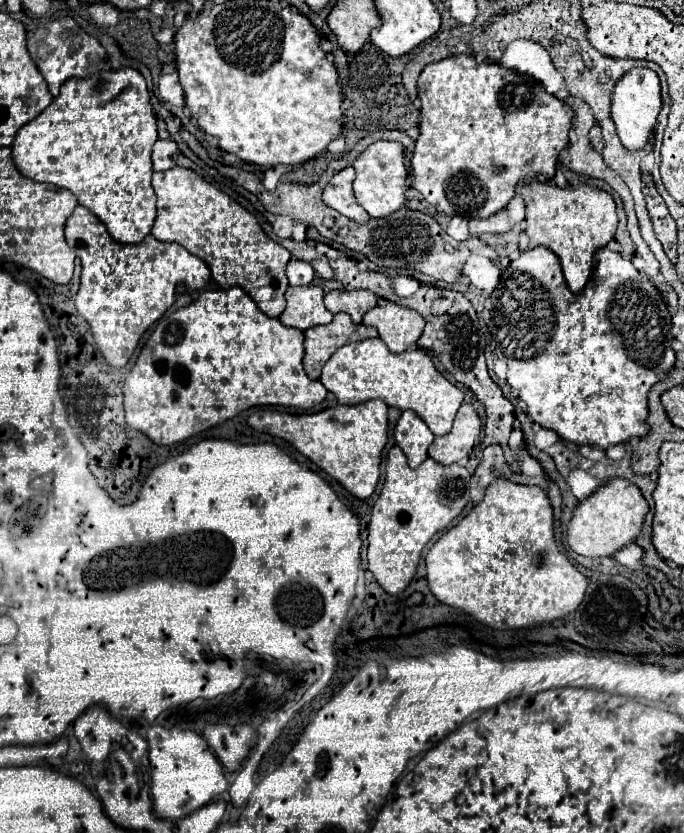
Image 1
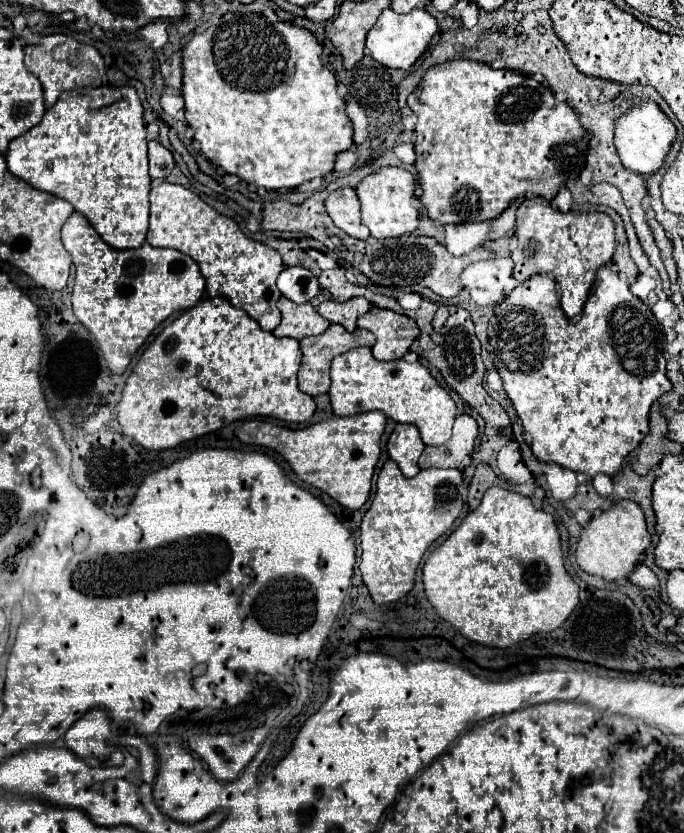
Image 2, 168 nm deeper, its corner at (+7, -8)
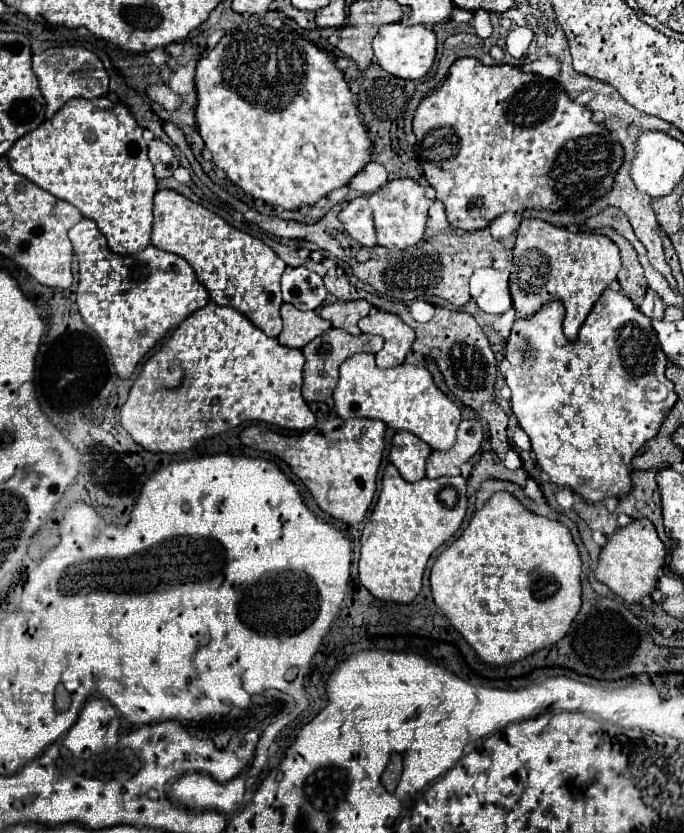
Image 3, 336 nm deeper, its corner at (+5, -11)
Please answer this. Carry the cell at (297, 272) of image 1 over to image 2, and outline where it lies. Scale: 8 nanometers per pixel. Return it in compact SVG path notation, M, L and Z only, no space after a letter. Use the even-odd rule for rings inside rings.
M291 266L285 268L277 278L277 288L281 294L297 304L309 302L319 292L317 278L303 266Z

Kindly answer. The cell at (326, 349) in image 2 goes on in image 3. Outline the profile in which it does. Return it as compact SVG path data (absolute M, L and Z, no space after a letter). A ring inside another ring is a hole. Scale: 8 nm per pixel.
M331 327L329 331L325 331L323 335L315 337L311 343L307 343L307 347L303 347L303 355L305 355L305 381L303 381L303 399L307 403L311 401L327 401L333 395L333 389L337 385L339 379L339 367L341 363L355 353L377 353L383 347L383 339L377 335L359 335L353 337L343 329L335 329Z

